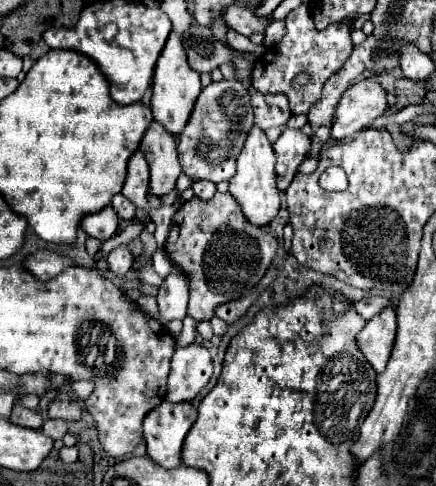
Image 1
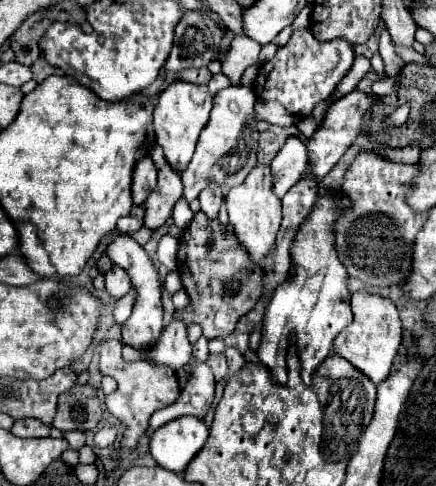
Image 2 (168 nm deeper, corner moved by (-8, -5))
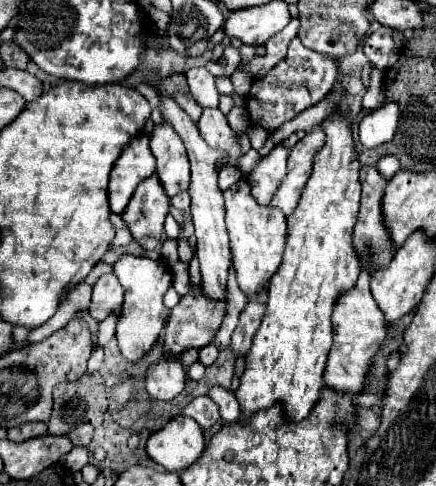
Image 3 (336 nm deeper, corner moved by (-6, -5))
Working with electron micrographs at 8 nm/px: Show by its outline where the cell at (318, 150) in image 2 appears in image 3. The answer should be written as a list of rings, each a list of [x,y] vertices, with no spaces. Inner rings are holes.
[[[316,124],[310,132],[306,132],[304,138],[298,140],[298,144],[290,152],[288,174],[270,202],[274,208],[280,208],[286,214],[290,214],[298,206],[302,190],[312,174],[312,162],[324,142],[326,134],[322,130],[322,124]]]

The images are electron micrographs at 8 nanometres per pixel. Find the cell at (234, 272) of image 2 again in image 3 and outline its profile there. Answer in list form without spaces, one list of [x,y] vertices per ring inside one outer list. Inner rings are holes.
[[[200,286],[190,288],[190,292],[186,296],[182,296],[182,300],[170,310],[170,316],[166,322],[164,352],[166,354],[182,354],[182,350],[186,350],[186,348],[208,346],[214,340],[220,324],[224,322],[224,316],[226,316],[226,298],[212,300],[204,294],[204,290]]]

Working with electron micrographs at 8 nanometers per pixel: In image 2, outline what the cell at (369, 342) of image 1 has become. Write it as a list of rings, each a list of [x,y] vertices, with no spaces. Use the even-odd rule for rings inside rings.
[[[360,290],[352,294],[352,314],[352,324],[336,336],[332,352],[352,362],[352,366],[366,374],[366,378],[370,378],[374,384],[380,384],[384,378],[388,378],[398,346],[402,342],[402,324],[398,318],[398,310],[388,298]]]

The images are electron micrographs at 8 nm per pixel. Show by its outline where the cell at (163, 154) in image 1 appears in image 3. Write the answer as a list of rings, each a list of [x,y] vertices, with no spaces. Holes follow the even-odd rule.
[[[152,174],[138,186],[134,198],[130,200],[130,206],[126,206],[122,214],[134,240],[142,248],[152,250],[160,244],[164,236],[164,218],[168,214],[168,208],[170,198],[164,192],[158,176]]]

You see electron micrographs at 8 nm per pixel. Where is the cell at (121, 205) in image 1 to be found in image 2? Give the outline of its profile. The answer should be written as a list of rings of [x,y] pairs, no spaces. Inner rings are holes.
[[[124,216],[118,222],[118,232],[122,232],[122,234],[132,234],[132,232],[136,232],[140,228],[142,228],[142,220],[138,220],[134,216]]]

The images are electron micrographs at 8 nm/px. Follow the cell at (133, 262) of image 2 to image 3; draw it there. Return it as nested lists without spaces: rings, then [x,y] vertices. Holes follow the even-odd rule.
[[[122,254],[120,260],[114,264],[114,274],[118,276],[126,292],[120,320],[116,324],[116,340],[120,346],[120,352],[130,362],[136,362],[152,348],[156,338],[162,334],[164,322],[168,318],[168,310],[164,308],[162,296],[170,288],[172,276],[170,276],[170,268],[164,266],[162,262],[154,262],[146,256],[134,256],[134,254]]]

